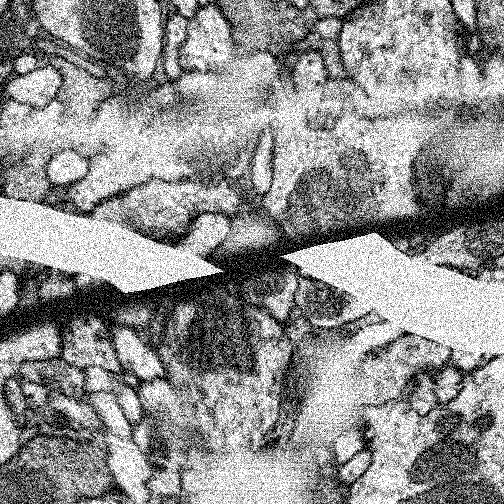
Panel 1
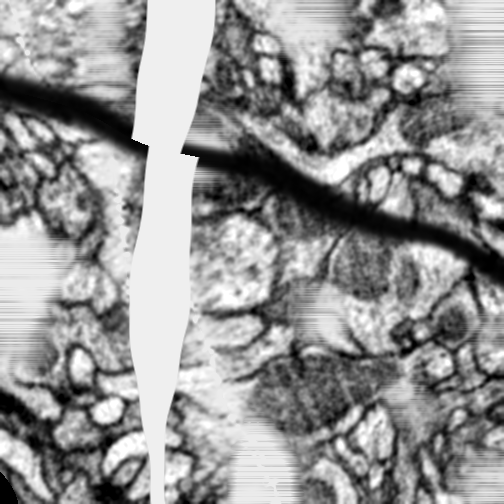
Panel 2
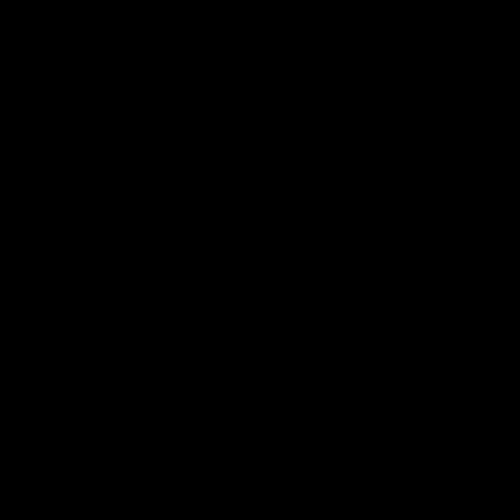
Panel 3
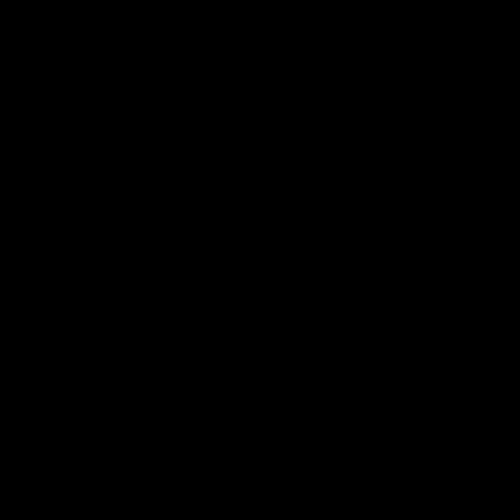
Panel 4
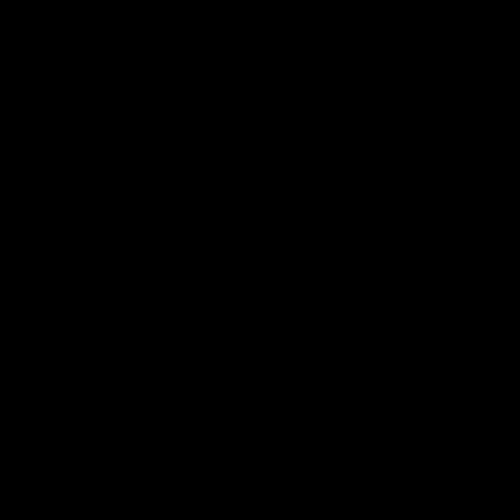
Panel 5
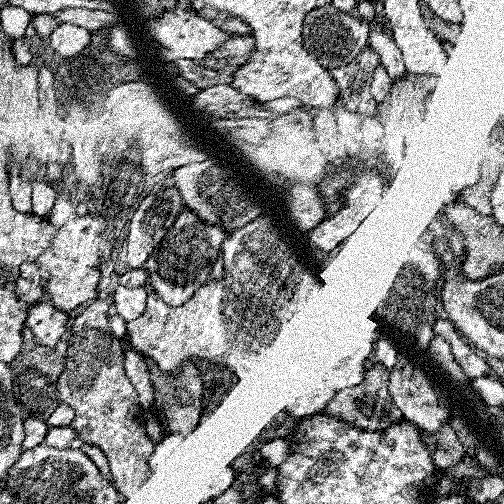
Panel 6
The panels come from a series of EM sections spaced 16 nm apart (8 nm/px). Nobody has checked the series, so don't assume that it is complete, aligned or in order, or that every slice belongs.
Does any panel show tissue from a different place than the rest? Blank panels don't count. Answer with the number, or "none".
none

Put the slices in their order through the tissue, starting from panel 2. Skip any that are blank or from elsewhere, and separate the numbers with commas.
2, 1, 6

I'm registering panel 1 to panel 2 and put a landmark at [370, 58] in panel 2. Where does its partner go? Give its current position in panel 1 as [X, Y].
[447, 390]

